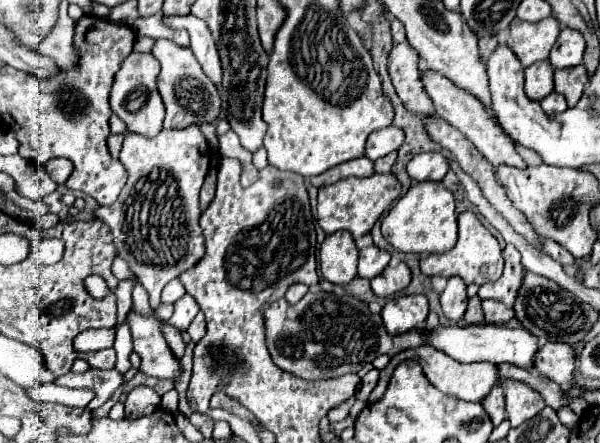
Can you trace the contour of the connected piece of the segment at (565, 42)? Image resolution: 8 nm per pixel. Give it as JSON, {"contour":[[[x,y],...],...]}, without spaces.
{"contour":[[[562,28],[552,52],[550,52],[550,62],[554,68],[570,68],[582,64],[584,58],[584,36],[578,30],[572,28]]]}

